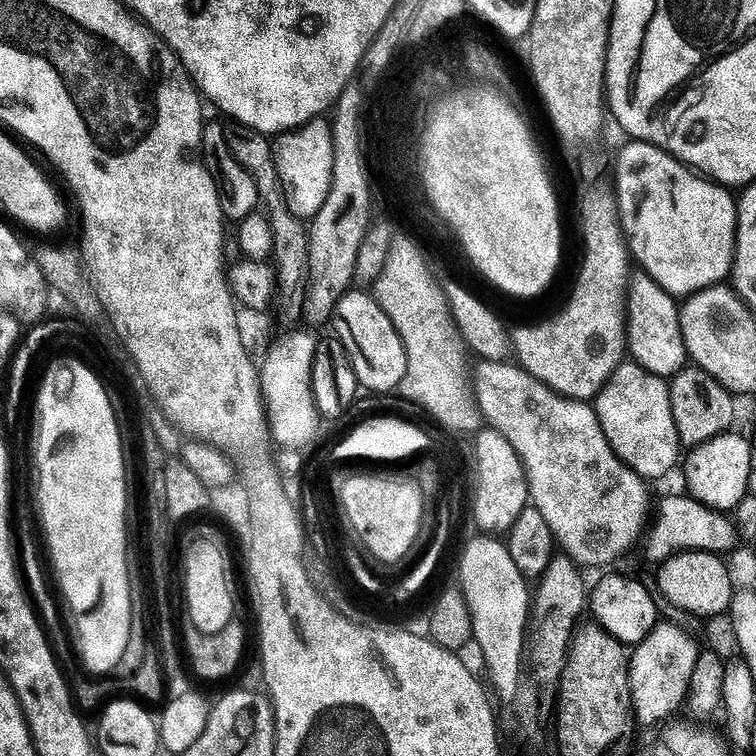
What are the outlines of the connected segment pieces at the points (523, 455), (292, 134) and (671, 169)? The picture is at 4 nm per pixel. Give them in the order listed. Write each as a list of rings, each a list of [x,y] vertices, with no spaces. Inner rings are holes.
[[[504,372],[504,376],[492,376],[492,384],[485,384],[483,390],[490,390],[492,396],[488,396],[488,400],[478,400],[479,404],[488,404],[487,412],[483,413],[483,419],[492,424],[490,425],[491,431],[501,432],[506,438],[506,442],[510,442],[510,446],[514,446],[514,450],[518,454],[520,461],[524,463],[524,472],[528,475],[528,494],[531,503],[542,514],[542,518],[546,518],[550,530],[554,533],[555,539],[560,540],[565,544],[567,555],[575,561],[577,565],[585,566],[589,564],[590,567],[596,568],[599,564],[608,564],[612,560],[612,556],[624,556],[628,552],[626,546],[632,542],[636,544],[632,536],[636,535],[636,531],[645,531],[646,524],[644,523],[644,515],[647,514],[648,508],[650,512],[650,502],[648,506],[648,488],[644,477],[634,471],[633,468],[629,468],[623,460],[617,456],[616,451],[613,448],[607,447],[605,441],[600,439],[603,437],[604,431],[602,426],[597,422],[596,410],[591,403],[581,402],[576,399],[569,399],[567,396],[555,392],[552,396],[544,396],[544,392],[532,392],[532,381],[535,379],[528,372],[524,373],[524,380],[520,380],[520,384],[524,384],[524,408],[520,408],[520,404],[508,404],[508,400],[512,400],[512,396],[508,396],[508,392],[504,392],[504,388],[508,388],[508,384],[504,384],[504,380],[508,380],[508,372]]]
[[[309,122],[303,128],[285,132],[275,141],[276,165],[284,187],[288,208],[295,216],[313,218],[330,194],[331,180],[335,170],[335,152],[332,145],[332,130],[327,123]]]
[[[674,156],[664,160],[664,176],[648,192],[644,208],[635,205],[636,237],[630,240],[631,255],[640,259],[641,269],[673,298],[691,297],[719,285],[729,275],[738,204],[728,192],[727,187],[697,174]]]

